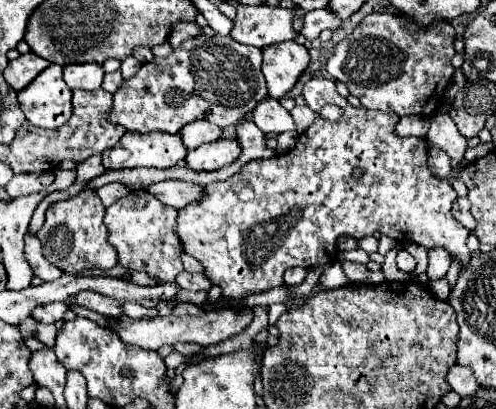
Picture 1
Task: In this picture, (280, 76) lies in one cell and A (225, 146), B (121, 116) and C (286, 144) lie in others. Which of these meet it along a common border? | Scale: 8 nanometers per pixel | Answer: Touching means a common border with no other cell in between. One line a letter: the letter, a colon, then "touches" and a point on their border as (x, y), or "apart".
A: apart
B: touches (263, 74)
C: apart

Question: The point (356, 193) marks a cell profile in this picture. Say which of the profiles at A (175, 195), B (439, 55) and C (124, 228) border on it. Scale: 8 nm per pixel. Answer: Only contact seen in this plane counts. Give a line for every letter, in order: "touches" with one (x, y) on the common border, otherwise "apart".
A: touches (195, 200)
B: touches (381, 111)
C: touches (177, 230)

